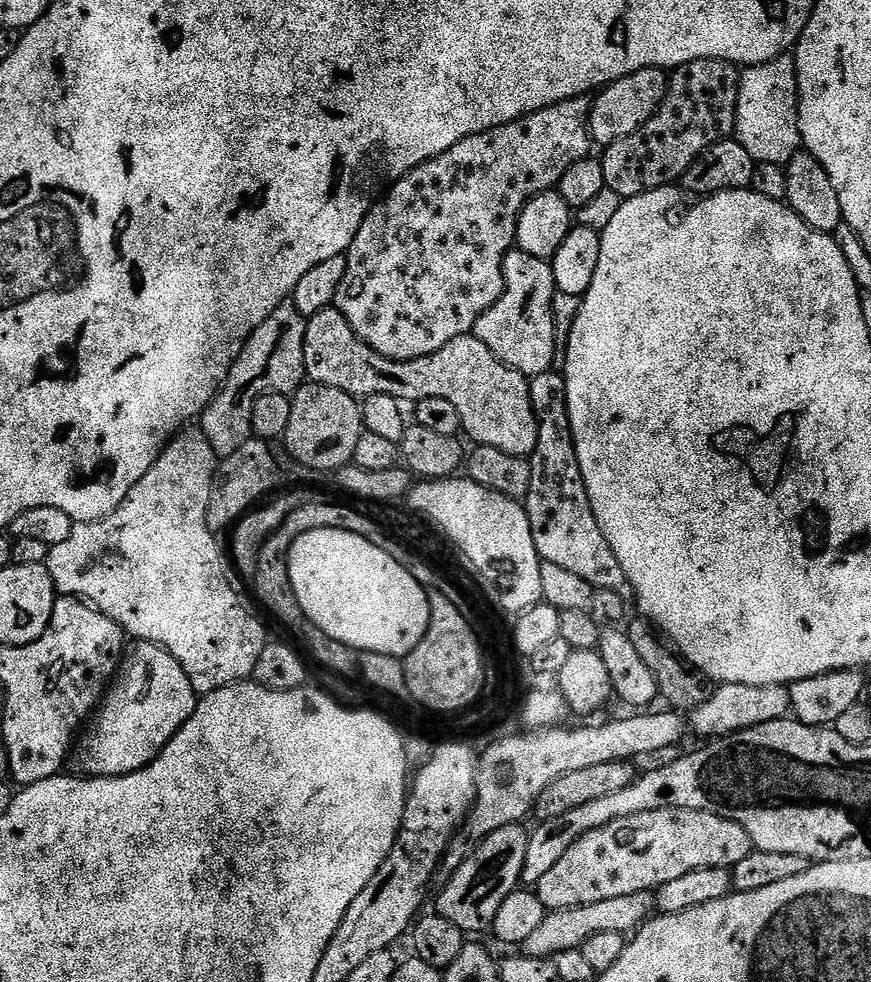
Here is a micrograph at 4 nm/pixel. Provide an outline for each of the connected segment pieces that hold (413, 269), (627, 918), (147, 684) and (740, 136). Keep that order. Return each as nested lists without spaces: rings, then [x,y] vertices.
[[[575,96],[510,122],[506,126],[498,126],[482,134],[468,136],[462,142],[450,146],[450,150],[438,154],[438,158],[428,160],[422,166],[410,170],[401,180],[395,181],[383,193],[382,198],[373,203],[372,209],[364,215],[364,221],[346,253],[346,270],[342,274],[334,301],[336,311],[361,344],[370,352],[375,352],[377,356],[383,356],[386,360],[413,360],[434,354],[442,350],[446,342],[454,342],[454,338],[462,338],[475,329],[478,318],[482,318],[482,314],[486,314],[486,310],[490,310],[490,306],[494,306],[494,302],[498,302],[498,298],[502,298],[504,293],[504,259],[508,257],[509,252],[513,251],[516,242],[516,223],[520,217],[520,211],[535,196],[555,189],[564,172],[589,155],[590,133],[586,127],[589,111],[589,97]]]
[[[652,892],[628,894],[626,898],[612,898],[606,902],[594,902],[590,906],[562,908],[552,910],[545,915],[542,926],[530,934],[522,946],[523,951],[535,960],[557,958],[563,952],[575,953],[596,934],[632,934],[645,923],[646,917],[653,911],[654,896]]]
[[[140,642],[135,646],[137,648],[133,652],[131,649],[123,657],[110,687],[105,691],[87,725],[88,733],[86,728],[83,735],[79,737],[74,760],[76,756],[81,770],[84,771],[81,773],[85,777],[125,776],[142,770],[154,757],[160,755],[160,751],[168,745],[170,738],[178,734],[178,730],[196,709],[198,694],[190,686],[189,679],[186,678],[180,663],[158,644]]]
[[[791,55],[779,56],[769,64],[748,66],[739,73],[736,89],[736,122],[734,139],[742,145],[746,154],[757,165],[787,165],[793,156],[801,151],[800,127],[796,125],[796,61]]]

